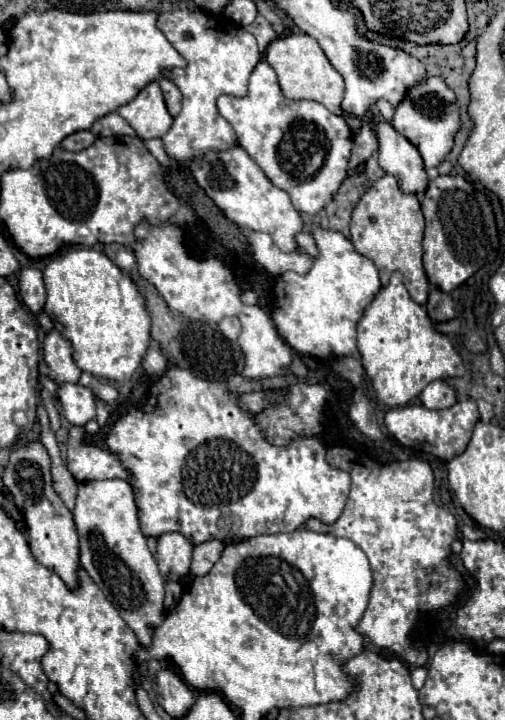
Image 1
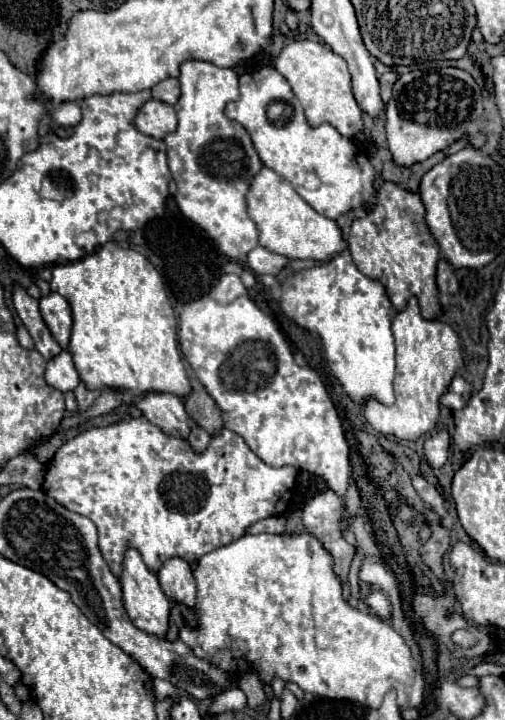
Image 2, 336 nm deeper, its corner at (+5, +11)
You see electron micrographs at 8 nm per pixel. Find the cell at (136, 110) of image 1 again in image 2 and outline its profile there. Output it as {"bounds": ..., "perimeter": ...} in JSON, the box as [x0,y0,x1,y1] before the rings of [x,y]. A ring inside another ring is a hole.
{"bounds":[135,99,177,139],"perimeter":[[[151,99],[139,109],[135,117],[135,125],[141,133],[153,139],[163,139],[165,135],[177,129],[177,115],[171,105]]]}

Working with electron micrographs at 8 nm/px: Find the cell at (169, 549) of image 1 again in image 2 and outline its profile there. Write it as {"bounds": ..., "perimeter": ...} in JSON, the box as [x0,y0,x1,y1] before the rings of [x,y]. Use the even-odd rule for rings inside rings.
{"bounds":[157,559,197,607],"perimeter":[[[169,559],[161,571],[157,573],[157,579],[161,583],[163,593],[177,603],[183,603],[187,607],[195,607],[195,595],[197,595],[197,587],[195,587],[195,579],[193,579],[193,571],[191,565],[183,559]]]}

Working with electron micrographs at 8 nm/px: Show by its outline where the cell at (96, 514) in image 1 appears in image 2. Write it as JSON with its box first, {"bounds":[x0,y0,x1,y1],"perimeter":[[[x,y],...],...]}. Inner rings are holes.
{"bounds":[121,549,171,637],"perimeter":[[[129,549],[123,561],[123,573],[121,573],[121,589],[123,589],[123,605],[127,609],[129,619],[133,621],[133,625],[149,635],[155,637],[165,637],[167,629],[169,629],[169,611],[171,611],[171,601],[167,599],[167,595],[161,591],[157,575],[151,573],[141,555],[135,549]]]}

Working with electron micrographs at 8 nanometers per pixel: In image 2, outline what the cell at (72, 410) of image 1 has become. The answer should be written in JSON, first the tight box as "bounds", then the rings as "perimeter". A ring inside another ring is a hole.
{"bounds":[45,349,79,393],"perimeter":[[[63,349],[59,355],[49,359],[45,369],[45,381],[61,393],[73,391],[79,385],[79,373],[75,369],[69,349]]]}

